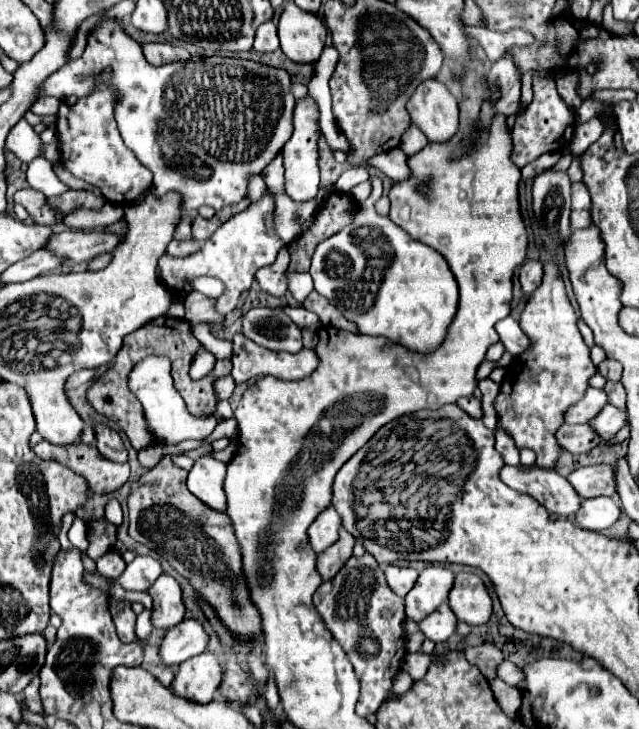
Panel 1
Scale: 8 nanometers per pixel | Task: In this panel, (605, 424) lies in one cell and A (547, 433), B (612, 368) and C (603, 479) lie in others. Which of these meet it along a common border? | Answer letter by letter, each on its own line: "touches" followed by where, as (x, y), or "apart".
A: apart
B: apart
C: apart

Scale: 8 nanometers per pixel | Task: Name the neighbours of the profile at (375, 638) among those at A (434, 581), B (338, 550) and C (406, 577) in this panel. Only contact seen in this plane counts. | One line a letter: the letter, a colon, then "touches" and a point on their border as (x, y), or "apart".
A: touches (404, 607)
B: touches (338, 569)
C: touches (390, 586)

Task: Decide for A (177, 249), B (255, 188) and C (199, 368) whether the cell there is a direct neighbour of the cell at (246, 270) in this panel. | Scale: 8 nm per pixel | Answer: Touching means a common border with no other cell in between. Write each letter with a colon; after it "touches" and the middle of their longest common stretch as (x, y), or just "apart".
A: touches (184, 256)
B: touches (260, 197)
C: apart

